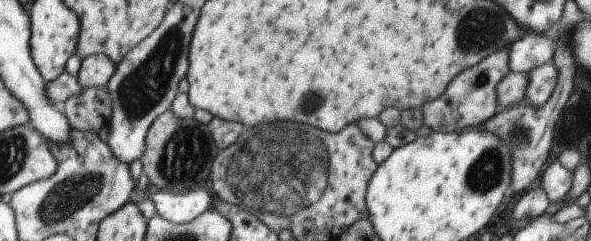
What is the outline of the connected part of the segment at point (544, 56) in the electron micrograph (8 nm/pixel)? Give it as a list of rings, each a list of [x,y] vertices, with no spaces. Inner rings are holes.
[[[529,32],[511,43],[508,47],[508,59],[510,72],[514,73],[528,73],[532,68],[543,66],[544,64],[551,63],[554,60],[555,46],[552,38],[546,34]]]

